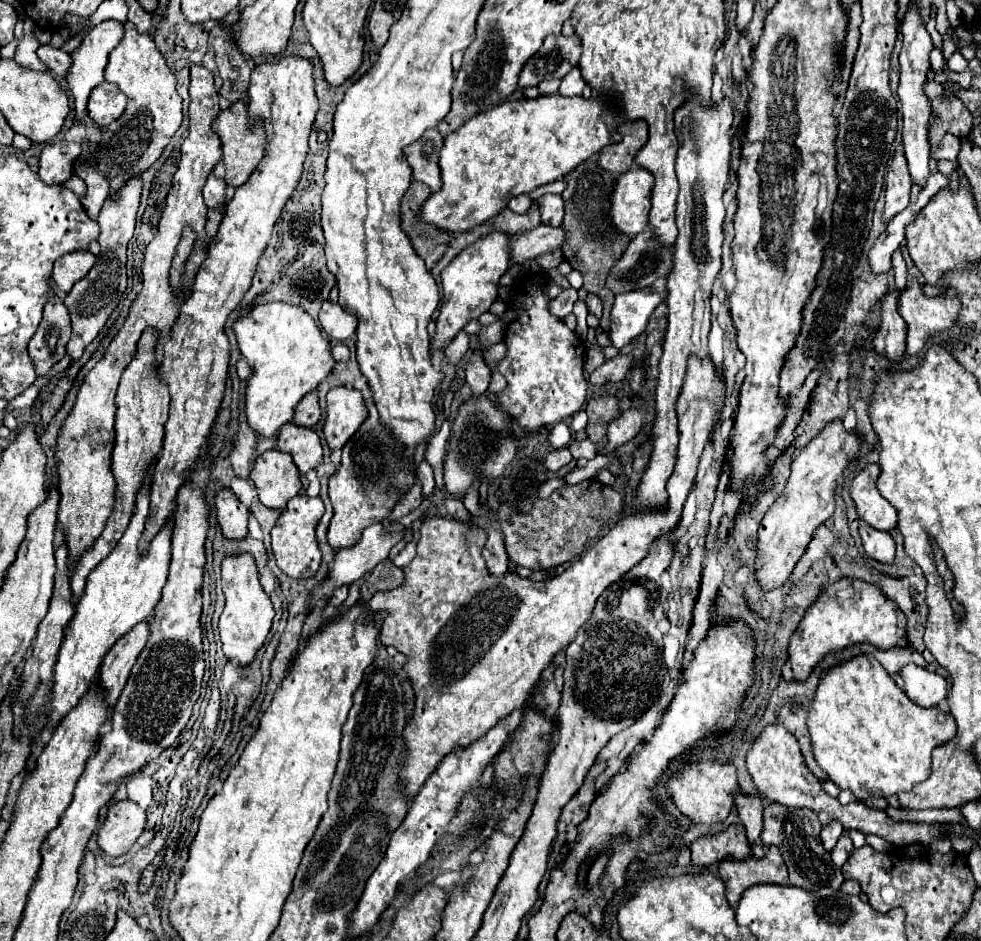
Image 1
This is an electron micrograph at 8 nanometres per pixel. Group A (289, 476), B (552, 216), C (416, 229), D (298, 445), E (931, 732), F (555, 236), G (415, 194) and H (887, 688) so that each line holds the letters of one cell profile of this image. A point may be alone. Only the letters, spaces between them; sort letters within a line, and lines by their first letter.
A
B
C G
D
E H
F

